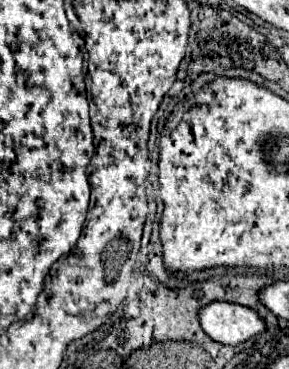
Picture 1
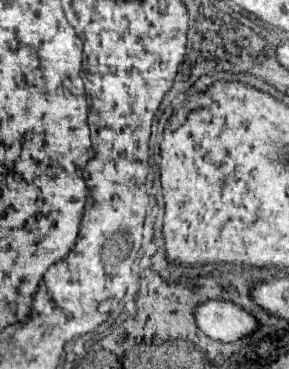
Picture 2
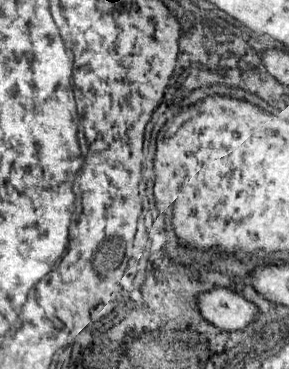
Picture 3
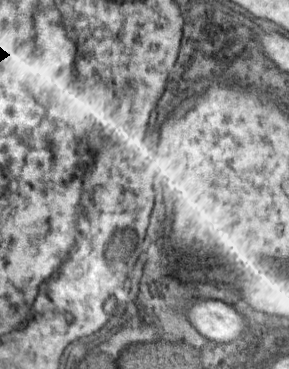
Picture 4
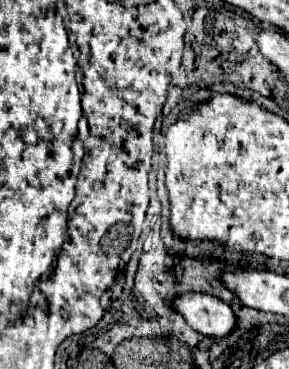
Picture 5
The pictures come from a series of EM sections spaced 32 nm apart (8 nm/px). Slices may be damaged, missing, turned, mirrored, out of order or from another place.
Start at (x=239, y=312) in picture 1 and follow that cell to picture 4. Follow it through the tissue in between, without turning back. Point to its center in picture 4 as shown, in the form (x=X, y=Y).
(x=216, y=321)

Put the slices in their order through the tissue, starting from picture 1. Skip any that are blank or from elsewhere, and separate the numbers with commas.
1, 2, 3, 4, 5

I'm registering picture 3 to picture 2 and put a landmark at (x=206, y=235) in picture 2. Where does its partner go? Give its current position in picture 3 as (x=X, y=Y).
(x=214, y=225)

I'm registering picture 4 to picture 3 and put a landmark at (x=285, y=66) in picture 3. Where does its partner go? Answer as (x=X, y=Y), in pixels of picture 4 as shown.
(x=288, y=52)

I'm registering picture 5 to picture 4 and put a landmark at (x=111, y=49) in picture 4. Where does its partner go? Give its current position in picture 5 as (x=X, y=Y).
(x=115, y=53)

